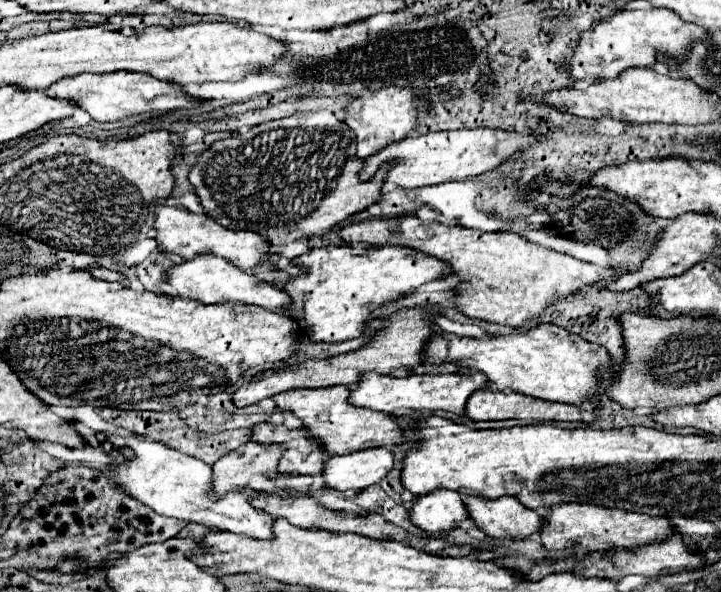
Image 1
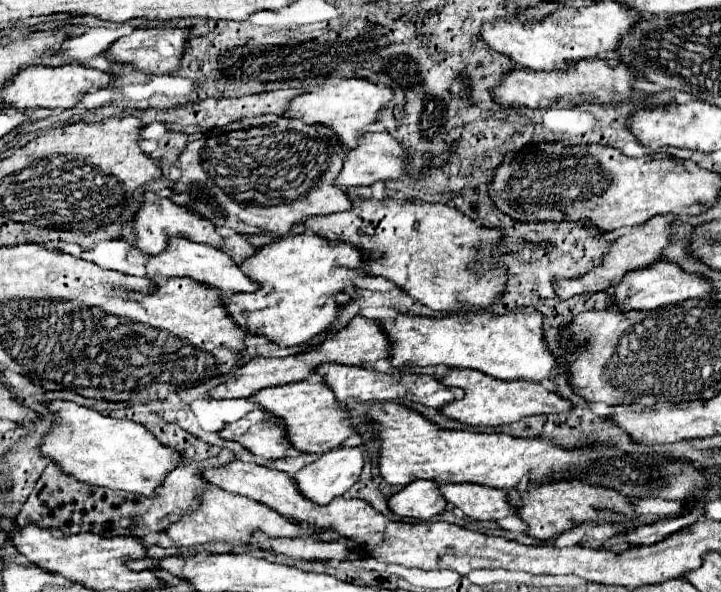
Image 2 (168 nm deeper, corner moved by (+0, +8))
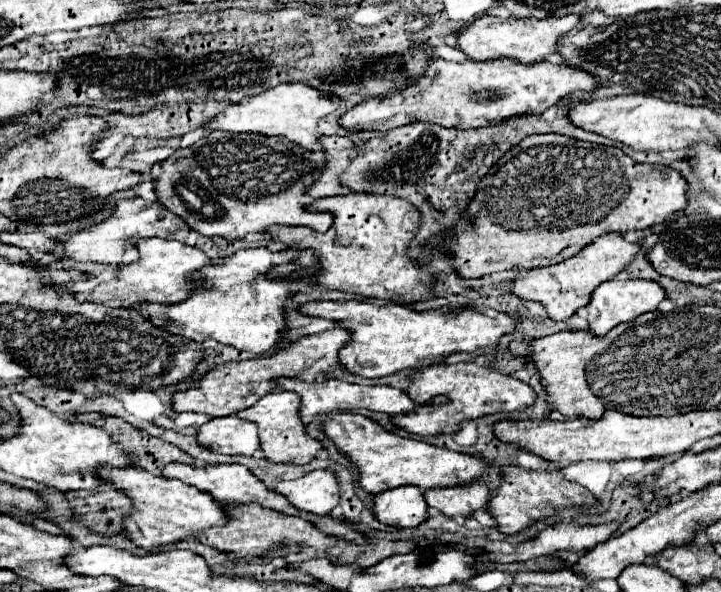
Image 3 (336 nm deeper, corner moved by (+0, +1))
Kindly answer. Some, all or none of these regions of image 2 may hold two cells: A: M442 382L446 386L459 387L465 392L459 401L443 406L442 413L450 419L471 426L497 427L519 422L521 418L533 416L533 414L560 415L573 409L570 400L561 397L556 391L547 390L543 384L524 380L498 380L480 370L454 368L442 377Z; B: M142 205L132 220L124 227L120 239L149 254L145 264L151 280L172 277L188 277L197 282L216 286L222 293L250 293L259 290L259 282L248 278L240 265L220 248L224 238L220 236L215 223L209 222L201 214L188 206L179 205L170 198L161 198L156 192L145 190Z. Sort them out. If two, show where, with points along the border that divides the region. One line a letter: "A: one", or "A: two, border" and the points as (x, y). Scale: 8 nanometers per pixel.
A: one
B: two, border (219, 249), (209, 243), (174, 236), (161, 252), (150, 256)

